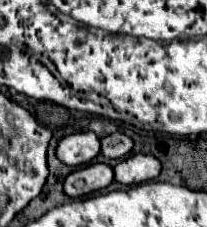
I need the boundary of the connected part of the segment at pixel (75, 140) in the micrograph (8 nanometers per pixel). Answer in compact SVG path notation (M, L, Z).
M81 132L71 134L59 140L57 144L57 158L67 166L81 166L91 162L101 150L101 142L93 132Z

